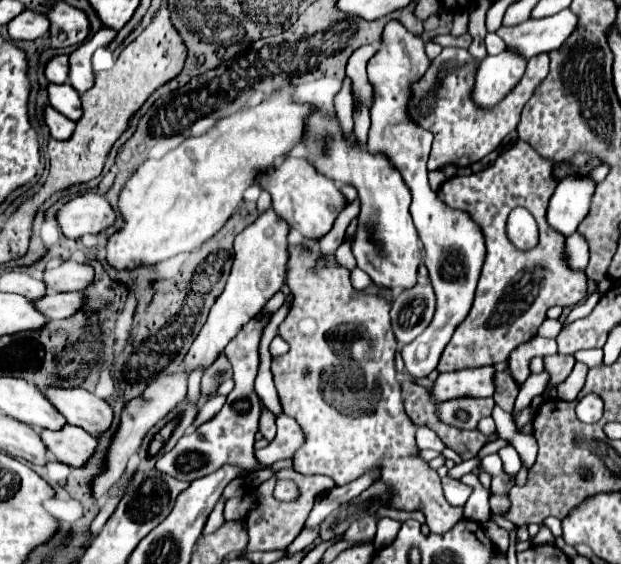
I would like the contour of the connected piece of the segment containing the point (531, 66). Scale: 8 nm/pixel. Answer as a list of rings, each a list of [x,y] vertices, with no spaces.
[[[444,47],[442,53],[430,63],[426,75],[422,79],[418,79],[418,83],[414,83],[412,87],[412,97],[410,97],[410,119],[414,119],[414,123],[418,123],[422,129],[428,129],[434,135],[434,143],[432,143],[432,153],[428,159],[428,171],[438,171],[446,165],[456,165],[456,167],[468,167],[474,161],[480,161],[484,155],[492,153],[502,139],[516,129],[518,121],[520,121],[520,111],[526,105],[526,99],[532,97],[534,89],[542,83],[542,77],[546,77],[548,73],[548,55],[536,55],[528,61],[524,79],[518,81],[518,87],[514,87],[514,91],[510,91],[510,95],[506,95],[506,99],[502,99],[502,103],[498,103],[498,107],[490,107],[490,111],[486,111],[484,107],[478,107],[474,103],[474,99],[470,99],[470,91],[474,89],[474,75],[478,71],[478,63],[474,63],[474,57],[466,51],[466,49],[458,49],[458,47]]]

